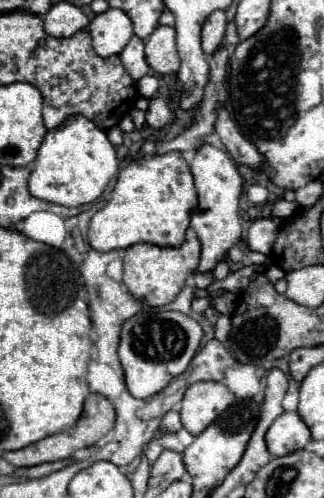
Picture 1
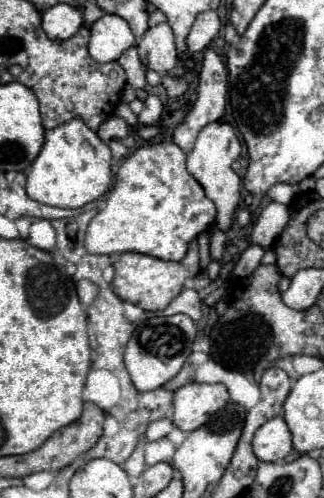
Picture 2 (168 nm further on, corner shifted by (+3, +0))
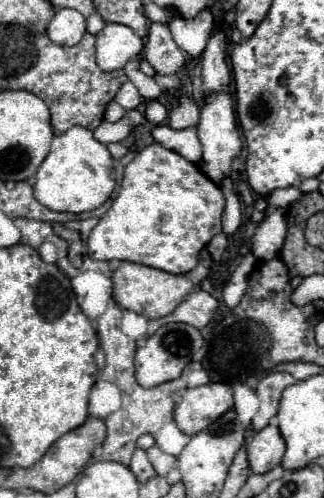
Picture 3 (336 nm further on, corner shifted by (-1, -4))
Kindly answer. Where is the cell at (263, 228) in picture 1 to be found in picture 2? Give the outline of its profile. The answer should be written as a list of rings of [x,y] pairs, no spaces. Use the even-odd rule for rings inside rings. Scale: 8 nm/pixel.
[[[249,244],[249,246],[241,252],[241,256],[239,256],[239,262],[235,264],[233,276],[235,276],[235,278],[245,278],[245,276],[249,276],[249,274],[259,266],[263,254],[265,254],[263,246],[259,246],[259,244]]]

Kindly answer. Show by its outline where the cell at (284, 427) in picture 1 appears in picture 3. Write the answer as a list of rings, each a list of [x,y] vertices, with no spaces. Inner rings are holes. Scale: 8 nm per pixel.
[[[269,424],[263,430],[259,430],[249,442],[249,448],[247,448],[249,468],[255,474],[265,474],[277,464],[281,464],[283,454],[285,454],[285,442],[279,434],[279,428]]]

